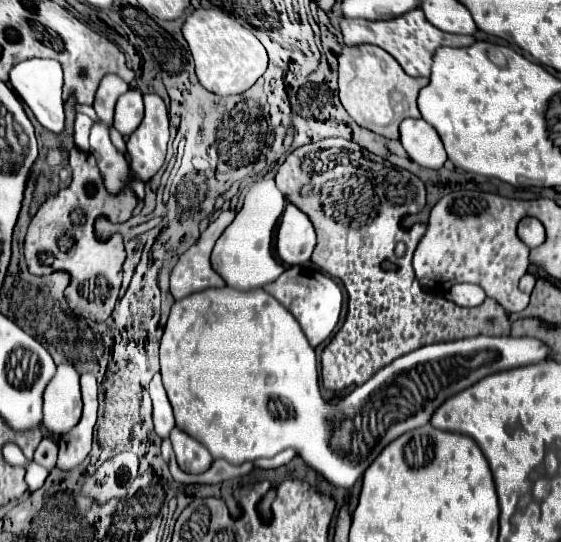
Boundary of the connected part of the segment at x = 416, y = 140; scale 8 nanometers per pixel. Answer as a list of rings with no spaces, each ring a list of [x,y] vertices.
[[[404,119],[400,125],[400,141],[410,159],[422,167],[440,169],[446,161],[446,151],[436,129],[424,119]]]

